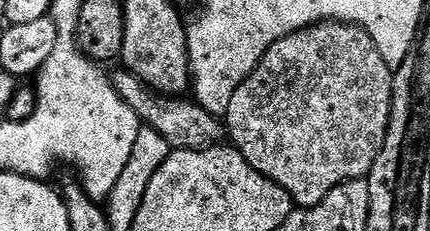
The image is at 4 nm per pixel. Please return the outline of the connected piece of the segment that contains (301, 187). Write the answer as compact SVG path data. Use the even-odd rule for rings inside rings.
M337 22L313 24L310 28L301 28L299 32L293 32L284 38L280 38L266 51L254 73L238 87L236 94L232 94L232 102L228 102L224 113L224 124L228 129L229 138L231 136L234 139L231 140L233 147L237 148L239 154L255 170L280 185L293 198L298 208L314 208L317 204L321 204L325 196L336 186L340 186L349 180L361 180L369 176L372 170L372 162L376 162L376 154L380 154L380 150L384 146L393 89L394 72L384 62L380 50L376 50L372 38L363 28Z

